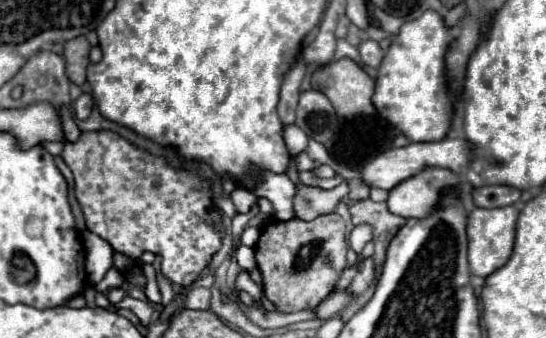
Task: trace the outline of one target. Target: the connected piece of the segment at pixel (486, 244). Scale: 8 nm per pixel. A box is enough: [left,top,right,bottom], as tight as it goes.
[468,205,518,277]

